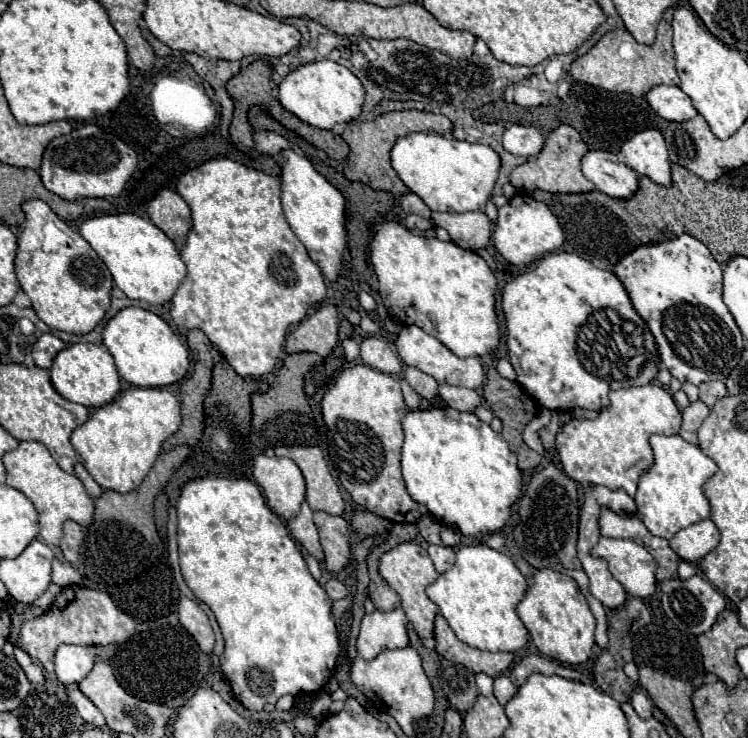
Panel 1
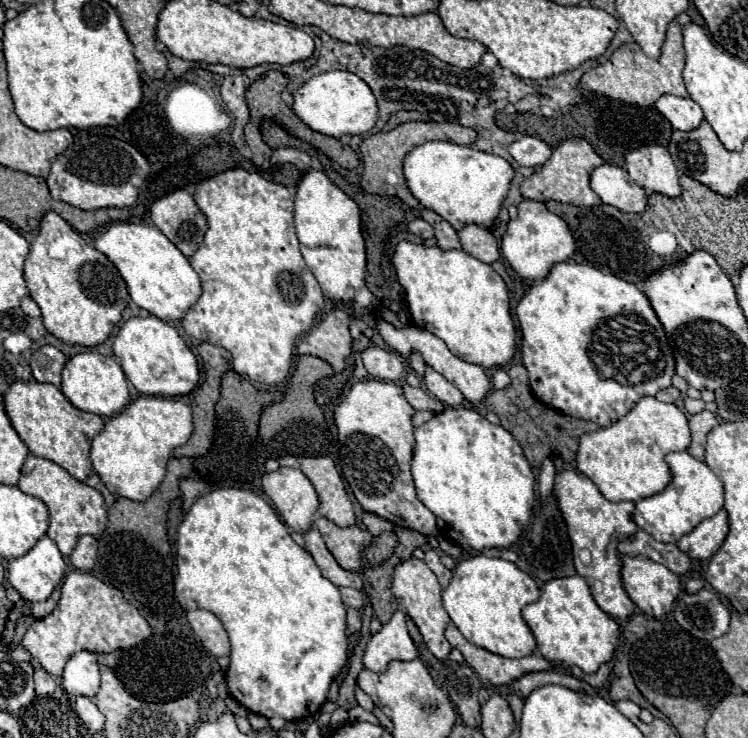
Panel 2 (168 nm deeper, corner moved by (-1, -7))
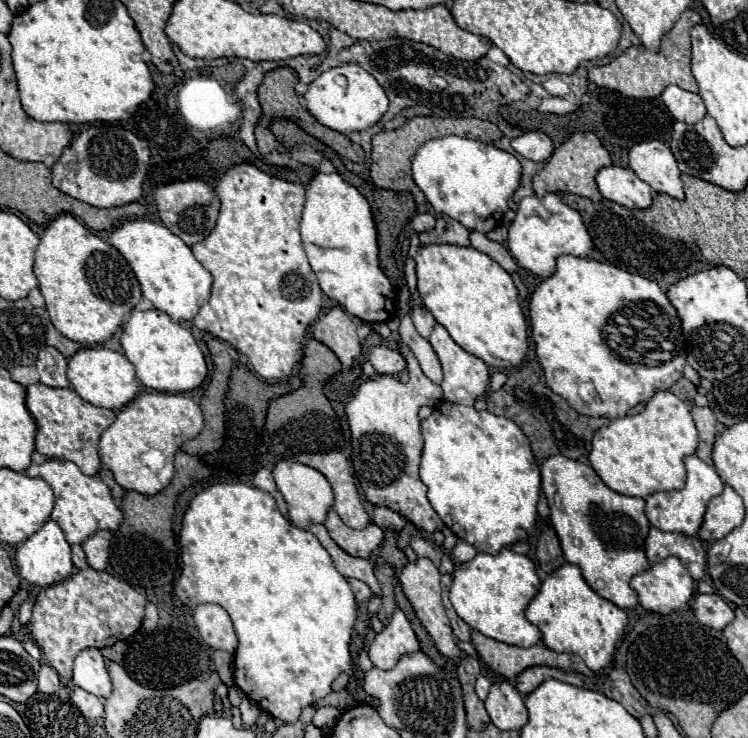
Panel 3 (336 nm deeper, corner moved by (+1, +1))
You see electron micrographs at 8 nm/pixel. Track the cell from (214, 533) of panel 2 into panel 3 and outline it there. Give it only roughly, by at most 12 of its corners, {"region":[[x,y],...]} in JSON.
{"region":[[268,492],[190,500],[174,586],[282,722],[354,674],[356,598]]}

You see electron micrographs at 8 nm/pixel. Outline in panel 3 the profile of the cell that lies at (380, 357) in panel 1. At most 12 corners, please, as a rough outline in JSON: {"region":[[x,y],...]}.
{"region":[[374,346],[368,360],[378,374],[398,374],[406,360],[398,350]]}

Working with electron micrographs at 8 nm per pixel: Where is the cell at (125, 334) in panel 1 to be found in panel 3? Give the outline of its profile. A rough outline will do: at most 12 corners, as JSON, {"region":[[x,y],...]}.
{"region":[[132,312],[120,336],[136,378],[188,392],[208,374],[190,330]]}

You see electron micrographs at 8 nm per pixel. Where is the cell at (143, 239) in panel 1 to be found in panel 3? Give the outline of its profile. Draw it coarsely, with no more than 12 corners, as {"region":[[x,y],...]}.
{"region":[[124,220],[112,244],[172,320],[206,304],[210,272],[164,224]]}

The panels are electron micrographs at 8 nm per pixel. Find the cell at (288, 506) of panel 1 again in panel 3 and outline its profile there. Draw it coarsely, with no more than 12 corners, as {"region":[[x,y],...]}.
{"region":[[280,460],[274,482],[298,528],[322,524],[334,502],[328,480]]}

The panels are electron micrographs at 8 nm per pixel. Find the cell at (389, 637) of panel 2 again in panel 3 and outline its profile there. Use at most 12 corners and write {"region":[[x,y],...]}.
{"region":[[396,608],[376,634],[368,656],[390,670],[400,656],[420,650],[404,612]]}

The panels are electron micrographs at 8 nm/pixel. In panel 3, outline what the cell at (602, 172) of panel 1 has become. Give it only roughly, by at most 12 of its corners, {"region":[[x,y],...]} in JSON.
{"region":[[606,166],[596,184],[606,200],[648,208],[652,190],[630,168]]}

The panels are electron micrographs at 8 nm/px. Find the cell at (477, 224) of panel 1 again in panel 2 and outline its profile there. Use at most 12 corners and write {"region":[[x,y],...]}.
{"region":[[466,226],[458,232],[462,250],[480,262],[500,258],[490,230]]}

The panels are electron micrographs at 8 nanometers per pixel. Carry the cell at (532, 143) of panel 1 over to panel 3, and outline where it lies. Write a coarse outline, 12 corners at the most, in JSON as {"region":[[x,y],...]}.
{"region":[[534,130],[512,140],[512,148],[528,160],[546,162],[554,144]]}

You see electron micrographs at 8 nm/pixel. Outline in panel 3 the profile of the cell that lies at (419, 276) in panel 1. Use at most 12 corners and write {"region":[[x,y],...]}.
{"region":[[472,246],[414,256],[424,306],[494,370],[528,326],[510,274]]}

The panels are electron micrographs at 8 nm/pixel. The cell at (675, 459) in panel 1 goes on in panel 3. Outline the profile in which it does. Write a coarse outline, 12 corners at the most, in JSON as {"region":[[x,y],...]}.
{"region":[[684,458],[682,490],[646,496],[662,532],[696,536],[706,504],[724,488],[714,466]]}

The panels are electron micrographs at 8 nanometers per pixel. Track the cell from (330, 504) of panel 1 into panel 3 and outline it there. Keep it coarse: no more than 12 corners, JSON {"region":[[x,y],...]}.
{"region":[[340,452],[296,454],[326,476],[332,510],[350,528],[370,518],[360,502],[348,460]]}

